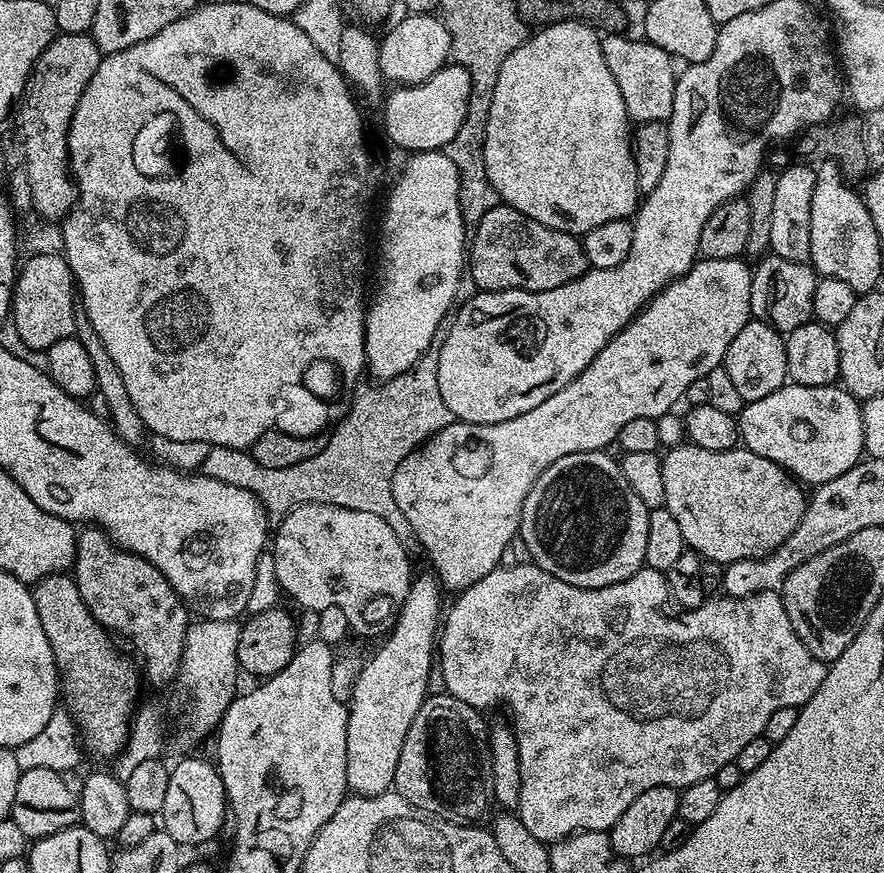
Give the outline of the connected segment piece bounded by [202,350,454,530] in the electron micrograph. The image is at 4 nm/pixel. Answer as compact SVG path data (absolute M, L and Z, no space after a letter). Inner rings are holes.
M438 351L425 352L424 357L410 370L383 381L376 387L380 388L368 388L365 392L360 390L353 395L348 413L331 429L326 450L322 450L322 454L314 454L314 458L306 458L306 462L298 462L298 466L267 468L258 466L258 462L254 462L245 449L212 446L202 467L203 475L230 482L230 486L242 486L242 490L250 490L264 503L264 508L272 518L284 517L300 504L326 503L378 514L390 526L397 530L403 529L404 515L402 510L398 510L398 502L394 502L392 489L394 470L398 470L406 454L410 454L431 436L454 422L450 406L446 406L442 399L442 390L438 390Z

